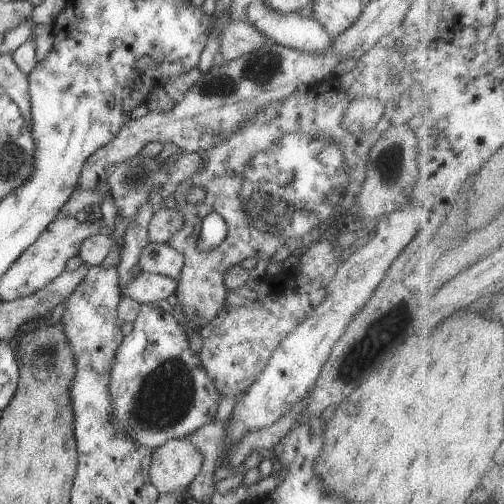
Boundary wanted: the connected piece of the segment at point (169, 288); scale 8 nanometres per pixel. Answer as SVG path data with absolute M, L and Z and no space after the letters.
M141 270L135 276L135 280L123 284L120 294L139 304L157 304L160 300L172 299L176 282L173 278Z

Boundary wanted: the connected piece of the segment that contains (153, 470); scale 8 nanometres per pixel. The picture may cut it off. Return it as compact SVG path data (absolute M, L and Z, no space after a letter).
M186 439L167 440L152 450L149 466L151 485L158 494L172 494L188 489L201 469L199 450Z

